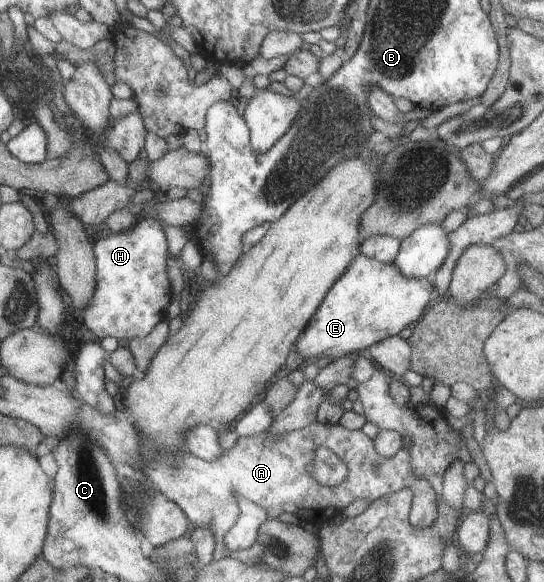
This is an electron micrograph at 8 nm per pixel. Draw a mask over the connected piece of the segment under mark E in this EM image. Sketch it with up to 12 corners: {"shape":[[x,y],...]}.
{"shape":[[359,254],[297,340],[305,364],[415,324],[431,279]]}

